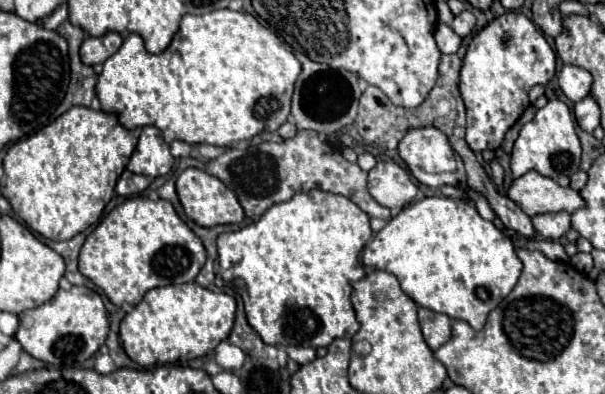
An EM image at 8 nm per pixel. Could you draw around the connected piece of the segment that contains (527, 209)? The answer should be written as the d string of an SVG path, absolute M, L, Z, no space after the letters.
M529 171L527 175L513 181L507 197L515 201L515 205L529 217L551 211L567 211L575 213L585 207L579 191L571 187L561 187L557 181L539 175L537 171Z

